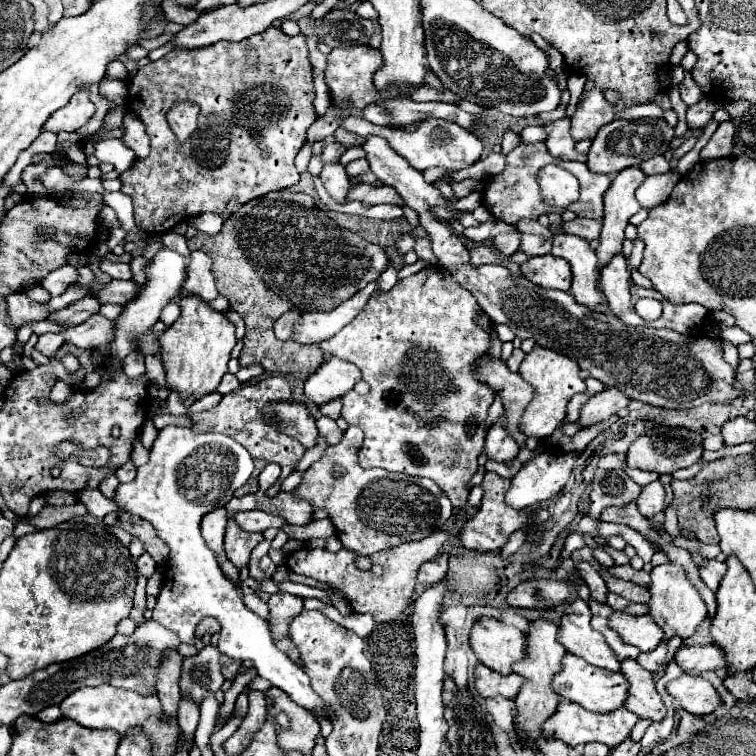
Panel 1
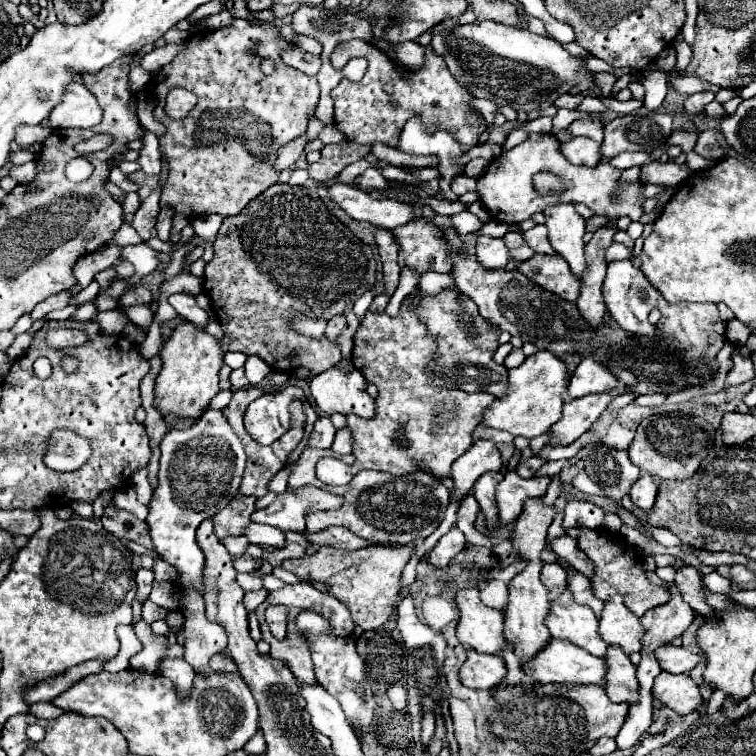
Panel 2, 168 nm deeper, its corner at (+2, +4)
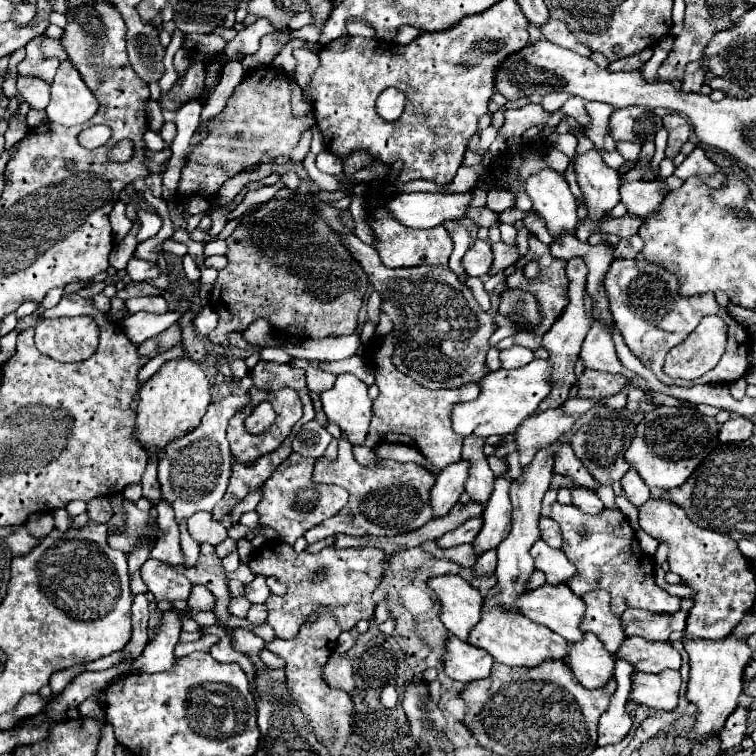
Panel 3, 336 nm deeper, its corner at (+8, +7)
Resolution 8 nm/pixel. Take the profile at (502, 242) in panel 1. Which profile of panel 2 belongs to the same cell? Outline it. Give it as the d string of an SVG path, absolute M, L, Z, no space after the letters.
M479 237L477 239L477 261L487 269L501 269L509 261L509 249L505 249L503 239Z

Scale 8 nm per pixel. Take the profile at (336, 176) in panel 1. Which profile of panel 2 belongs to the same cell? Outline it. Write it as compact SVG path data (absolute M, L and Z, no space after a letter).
M333 181L327 191L329 197L357 221L369 221L385 229L395 229L415 219L413 205L395 199L373 199L367 191L355 189L341 181Z

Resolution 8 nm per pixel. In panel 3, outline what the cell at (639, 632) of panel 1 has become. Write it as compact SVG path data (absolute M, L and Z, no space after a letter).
M591 590L581 598L587 608L585 608L583 624L579 624L579 628L583 632L593 632L597 638L601 638L603 646L607 646L607 650L615 654L615 650L619 650L621 642L625 640L625 634L621 628L621 620L615 618L615 614L609 608L609 592Z

